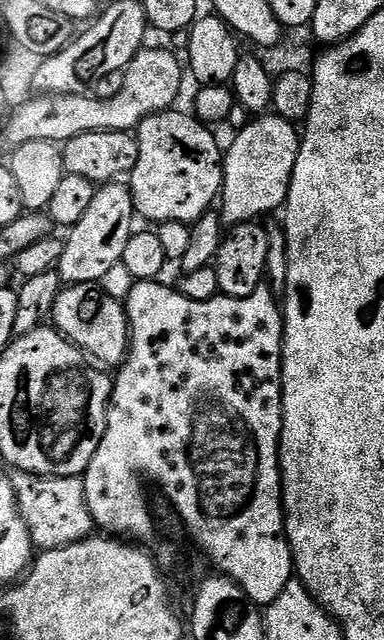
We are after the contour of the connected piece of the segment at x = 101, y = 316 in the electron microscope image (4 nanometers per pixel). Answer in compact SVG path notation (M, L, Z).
M88 283L63 286L55 299L52 323L69 343L75 343L103 368L117 369L126 360L130 326L126 323L123 300L108 297L108 293L104 293L101 286Z

